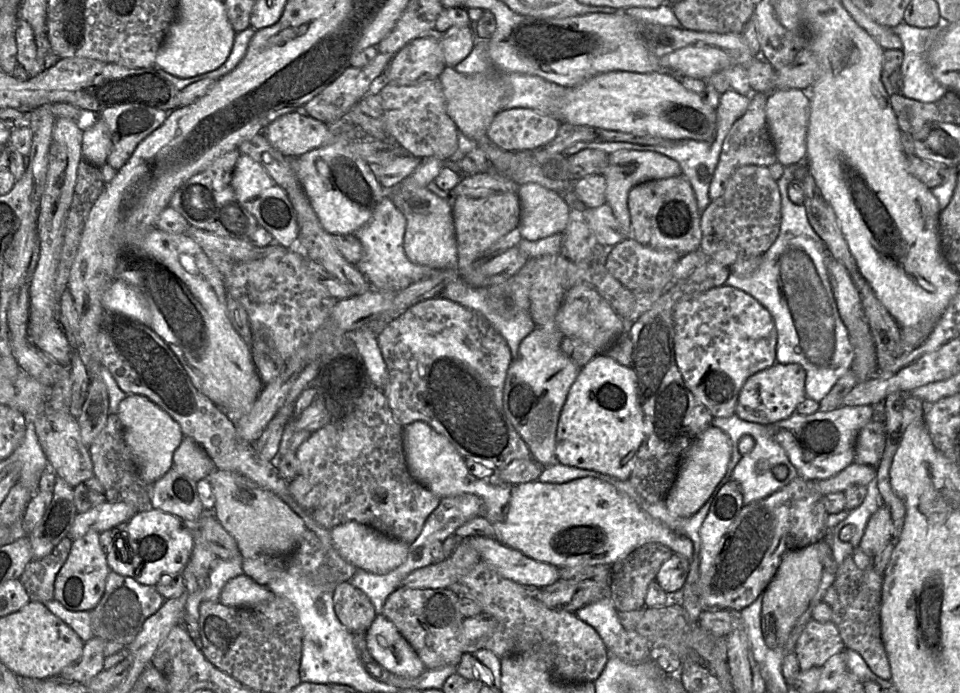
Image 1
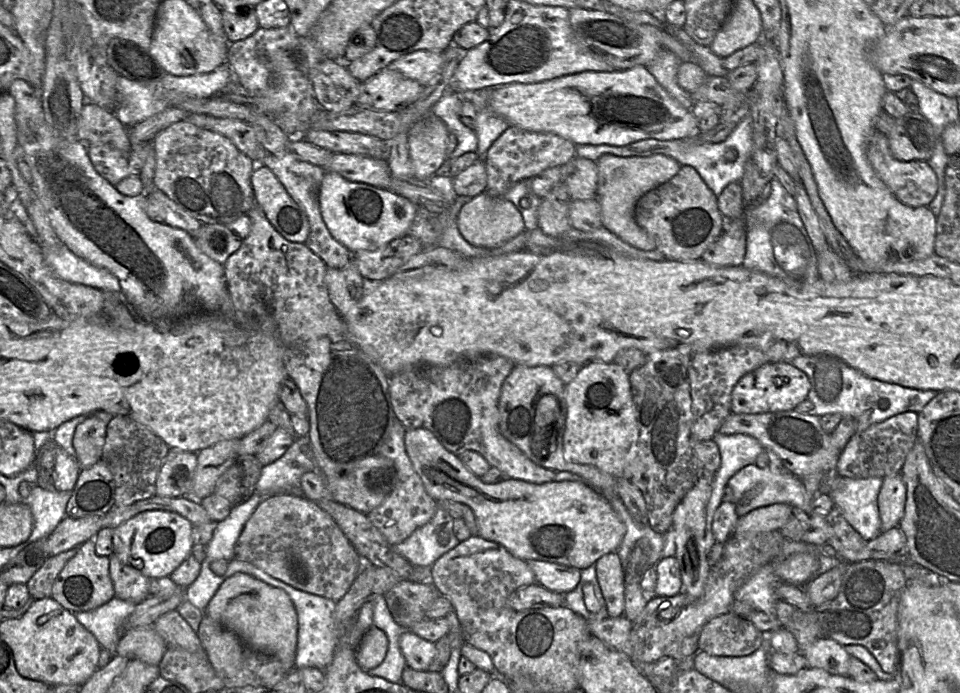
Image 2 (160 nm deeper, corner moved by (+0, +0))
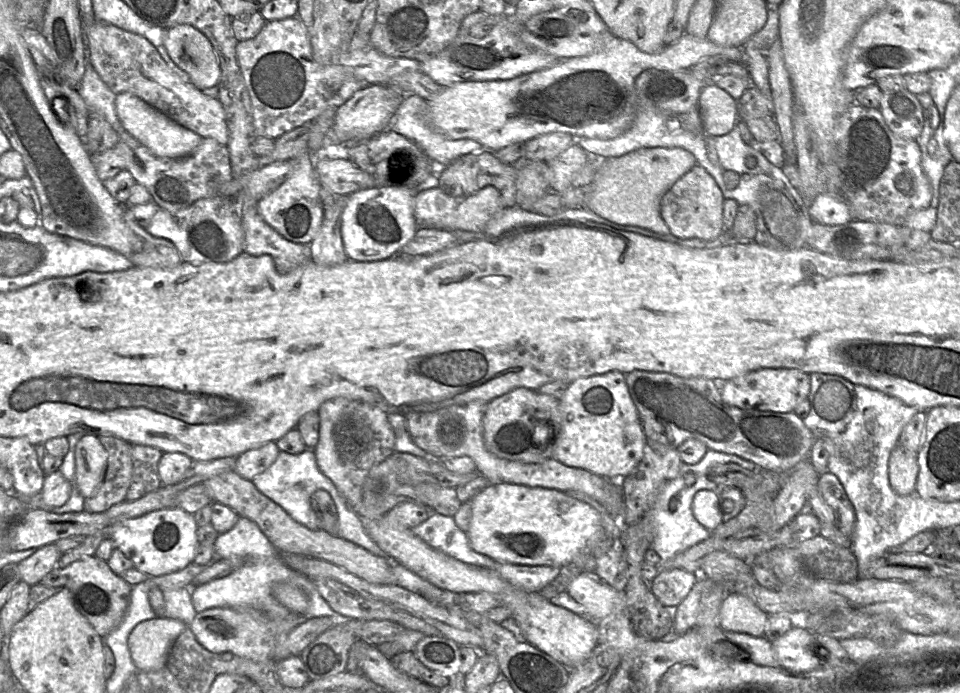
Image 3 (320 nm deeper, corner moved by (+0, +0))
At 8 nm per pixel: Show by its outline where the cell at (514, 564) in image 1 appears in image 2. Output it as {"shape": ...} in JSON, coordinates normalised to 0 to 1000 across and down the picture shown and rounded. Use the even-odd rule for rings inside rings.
{"shape":[[[564,808],[548,811],[557,830],[558,841],[574,853],[591,857],[604,840],[604,821]]]}

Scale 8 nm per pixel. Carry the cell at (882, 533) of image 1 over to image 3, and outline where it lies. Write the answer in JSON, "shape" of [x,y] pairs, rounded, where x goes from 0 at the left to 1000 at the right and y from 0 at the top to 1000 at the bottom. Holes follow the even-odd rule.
{"shape":[[[934,641],[929,649],[925,667],[926,697],[935,714],[947,714],[953,710],[957,678],[955,654]]]}

